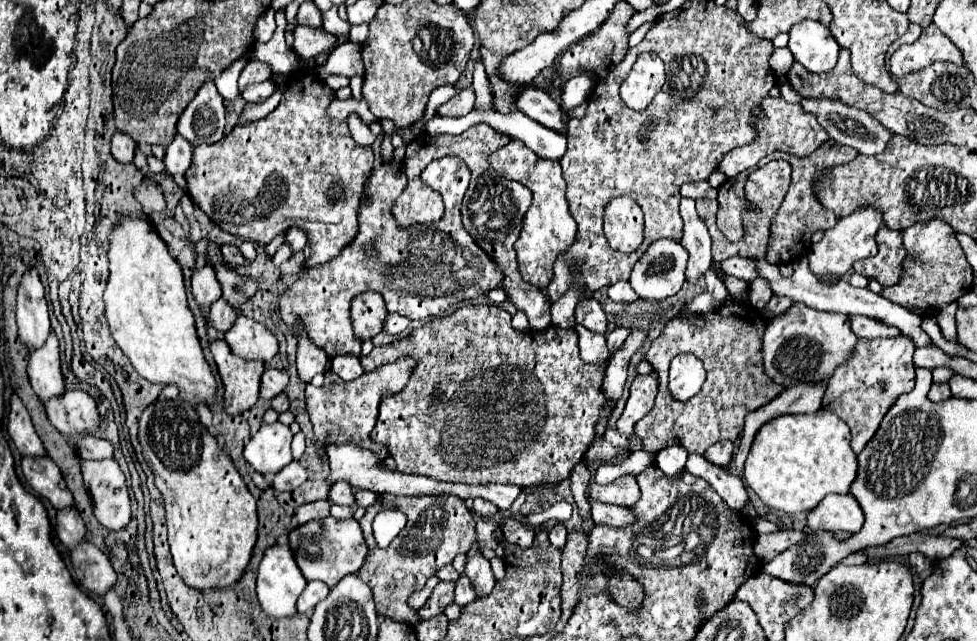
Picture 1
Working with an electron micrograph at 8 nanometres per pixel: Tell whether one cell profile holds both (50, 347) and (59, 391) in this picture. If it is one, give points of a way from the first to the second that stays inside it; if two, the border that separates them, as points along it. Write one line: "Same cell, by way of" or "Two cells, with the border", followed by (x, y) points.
Same cell, by way of (45, 369)

